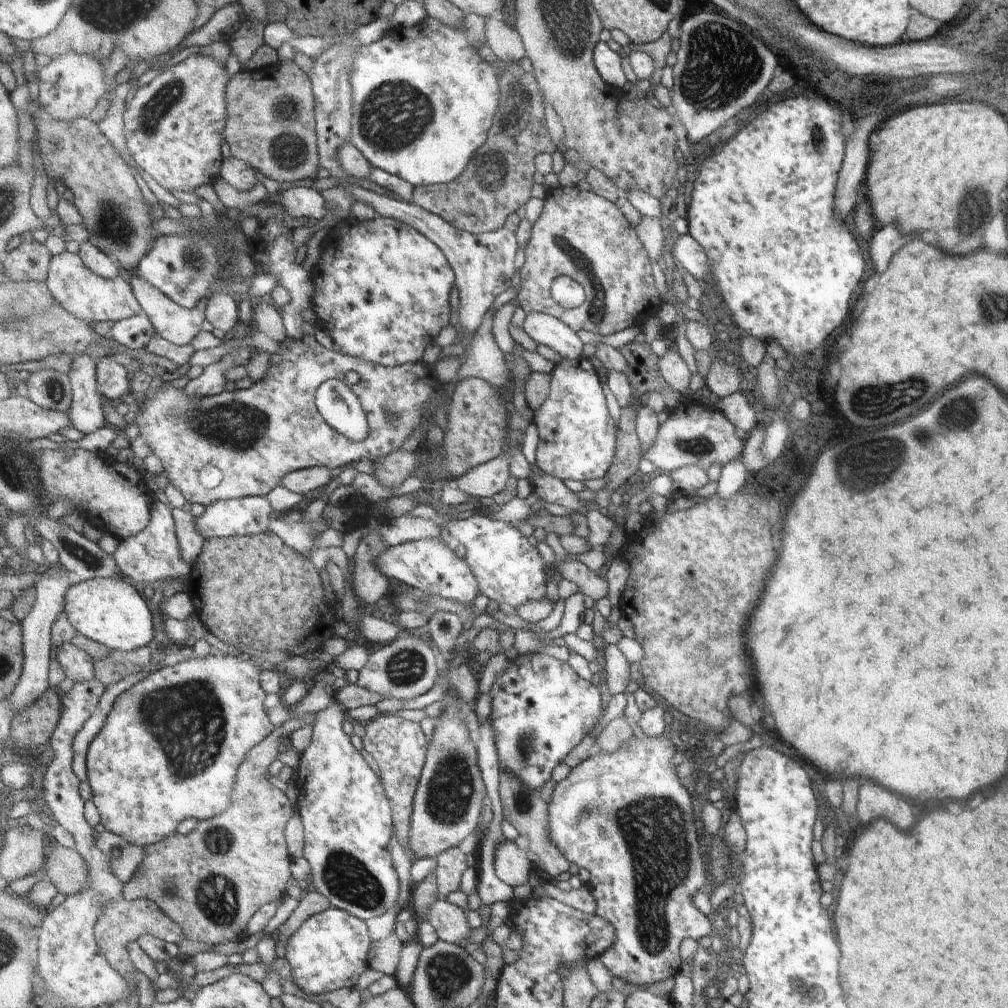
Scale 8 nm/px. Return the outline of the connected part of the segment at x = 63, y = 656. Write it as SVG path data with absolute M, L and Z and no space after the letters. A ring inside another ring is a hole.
M70 642L63 643L56 649L56 657L66 677L74 683L85 683L93 678L97 679L90 655L73 646Z

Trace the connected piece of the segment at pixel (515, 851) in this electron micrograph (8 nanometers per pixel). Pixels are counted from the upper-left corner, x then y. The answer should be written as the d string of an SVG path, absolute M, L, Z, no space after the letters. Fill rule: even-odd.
M506 840L496 850L495 870L502 882L519 887L531 880L534 862L529 851L522 850L512 840Z

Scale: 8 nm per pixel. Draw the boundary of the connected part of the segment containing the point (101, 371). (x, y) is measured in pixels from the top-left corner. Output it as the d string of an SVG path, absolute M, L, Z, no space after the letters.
M103 358L97 364L97 378L100 392L105 398L117 400L125 394L131 394L131 374L116 360L111 358Z

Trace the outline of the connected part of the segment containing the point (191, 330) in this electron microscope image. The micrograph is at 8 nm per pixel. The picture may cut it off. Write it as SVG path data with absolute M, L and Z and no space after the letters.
M135 272L130 279L130 285L133 287L137 300L141 303L144 313L150 318L156 332L169 342L176 345L189 345L192 340L203 330L203 324L206 321L207 300L201 300L198 306L193 310L182 307L174 300L171 300L164 292L159 290L153 283L140 277Z

